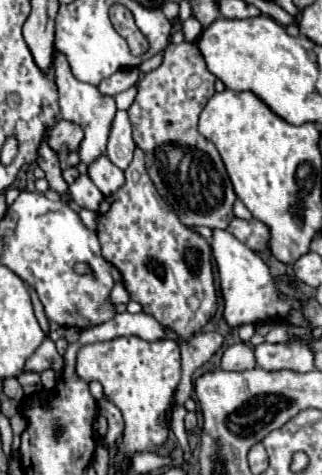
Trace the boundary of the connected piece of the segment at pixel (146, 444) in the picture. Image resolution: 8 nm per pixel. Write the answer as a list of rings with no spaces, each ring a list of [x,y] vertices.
[[[117,337],[89,347],[83,345],[77,353],[75,371],[87,383],[99,381],[105,389],[105,397],[121,409],[125,431],[119,459],[123,453],[155,451],[165,443],[169,429],[159,417],[171,409],[173,393],[181,379],[181,351],[177,341],[161,339],[147,343],[137,337]]]

